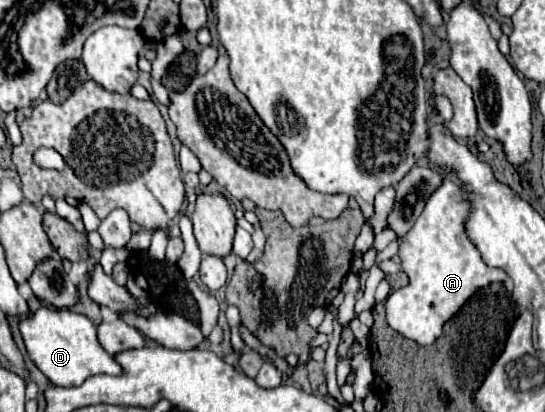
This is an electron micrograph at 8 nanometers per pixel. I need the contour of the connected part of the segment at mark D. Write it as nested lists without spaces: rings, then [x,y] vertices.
[[[41,306],[35,314],[19,322],[19,330],[33,362],[55,386],[81,386],[95,374],[121,374],[121,364],[117,364],[117,360],[113,360],[97,340],[97,326],[83,314]]]

